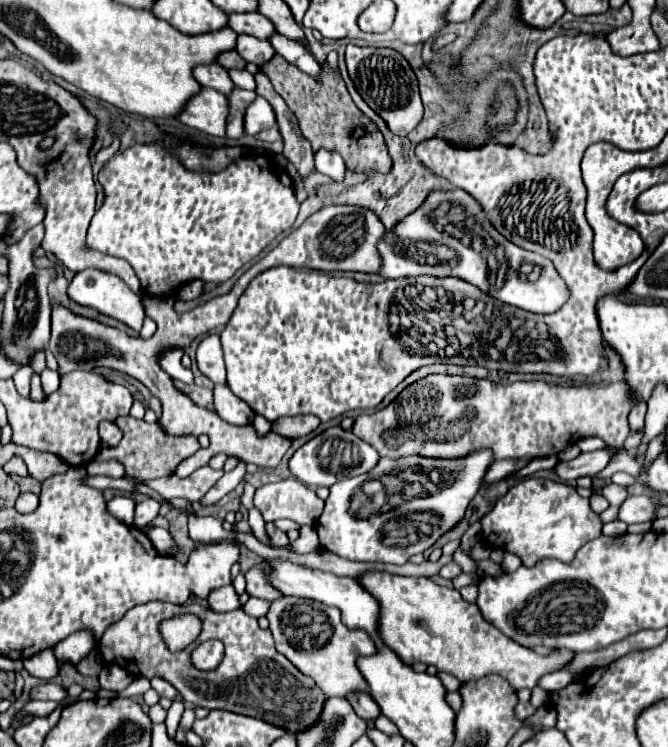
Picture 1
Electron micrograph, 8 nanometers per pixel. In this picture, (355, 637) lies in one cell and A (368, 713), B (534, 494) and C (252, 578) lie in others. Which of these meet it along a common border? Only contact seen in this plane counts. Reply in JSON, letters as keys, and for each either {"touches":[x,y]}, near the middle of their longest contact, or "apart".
{"A":{"touches":[357,691]},"B":"apart","C":{"touches":[277,600]}}

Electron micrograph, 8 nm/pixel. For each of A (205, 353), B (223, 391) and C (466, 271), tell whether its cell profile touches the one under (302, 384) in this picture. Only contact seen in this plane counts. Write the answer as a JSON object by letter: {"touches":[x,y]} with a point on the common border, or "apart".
{"A":{"touches":[223,357]},"B":{"touches":[239,397]},"C":{"touches":[402,277]}}

